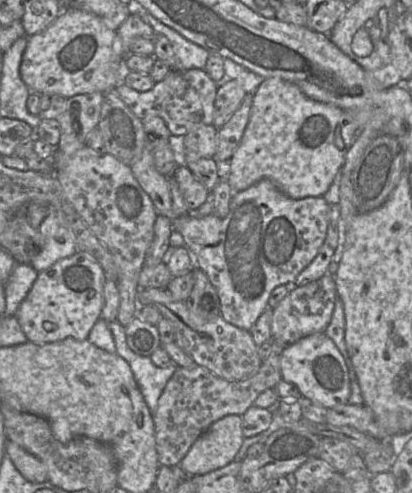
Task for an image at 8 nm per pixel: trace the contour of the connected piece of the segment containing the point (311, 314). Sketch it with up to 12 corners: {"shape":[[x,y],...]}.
{"shape":[[335,275],[296,286],[272,309],[271,337],[286,345],[325,332]]}

